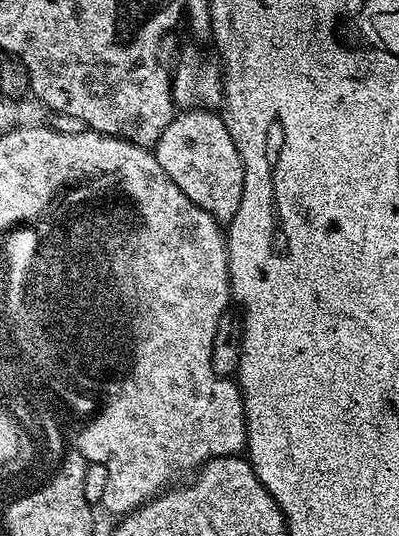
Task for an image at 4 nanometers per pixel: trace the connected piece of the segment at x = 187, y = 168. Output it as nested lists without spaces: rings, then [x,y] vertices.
[[[179,110],[152,150],[160,169],[176,181],[180,193],[184,193],[188,201],[207,211],[223,225],[229,225],[234,220],[236,209],[240,209],[240,197],[244,197],[244,165],[232,141],[232,133],[228,133],[226,123],[217,110]]]

